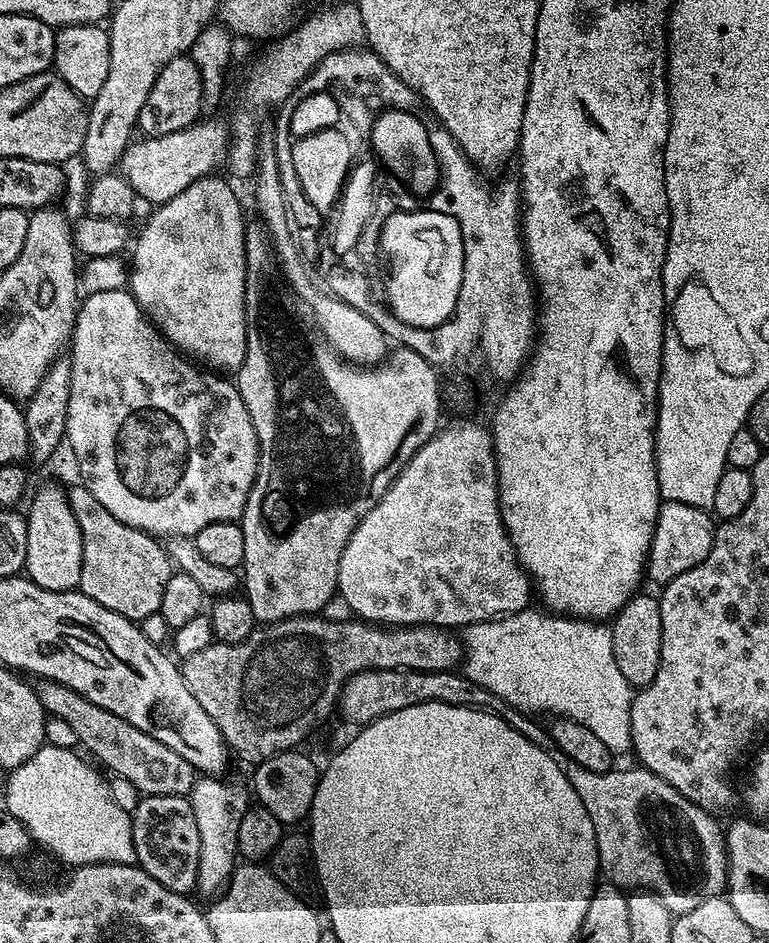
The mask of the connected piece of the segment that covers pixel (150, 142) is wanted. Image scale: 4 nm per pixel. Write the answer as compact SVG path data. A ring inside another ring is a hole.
M204 118L174 134L144 136L129 144L120 156L118 172L137 197L149 205L159 206L182 194L186 186L198 182L204 176L213 175L217 171L216 167L225 163L229 145L229 125L225 121L223 124L220 120Z

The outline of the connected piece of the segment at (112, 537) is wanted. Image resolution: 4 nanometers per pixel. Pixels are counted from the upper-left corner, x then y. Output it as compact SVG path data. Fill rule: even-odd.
M72 486L66 493L82 536L79 591L106 606L106 610L114 610L114 614L122 614L133 622L158 612L162 606L162 590L166 590L166 582L174 571L165 547L149 533L118 522L88 488Z

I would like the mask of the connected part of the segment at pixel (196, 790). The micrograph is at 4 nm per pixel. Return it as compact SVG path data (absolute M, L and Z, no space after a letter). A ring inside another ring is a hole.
M201 775L192 785L190 799L194 810L194 822L198 822L198 870L196 871L196 892L199 895L215 898L223 892L232 870L238 863L236 843L238 826L248 812L249 793L231 784L228 778Z

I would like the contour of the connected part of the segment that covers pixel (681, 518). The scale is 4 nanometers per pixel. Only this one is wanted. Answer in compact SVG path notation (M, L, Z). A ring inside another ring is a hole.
M664 500L648 551L647 579L652 579L657 586L663 586L678 578L678 574L686 574L686 570L698 566L698 562L702 562L706 554L710 554L715 537L716 524L705 509L686 506L686 502Z

